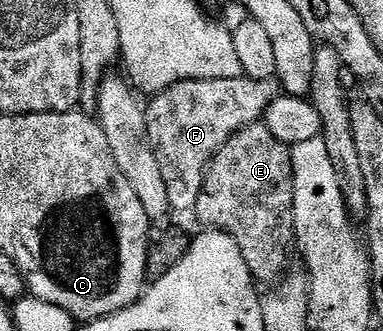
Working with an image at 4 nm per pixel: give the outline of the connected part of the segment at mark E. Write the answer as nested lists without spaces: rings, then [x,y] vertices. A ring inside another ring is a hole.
[[[264,123],[248,125],[243,131],[231,135],[227,143],[209,164],[205,176],[205,186],[197,200],[195,216],[202,221],[202,226],[219,229],[229,233],[235,243],[239,243],[239,251],[243,251],[243,259],[247,259],[247,267],[251,271],[254,282],[262,286],[273,287],[286,276],[289,265],[289,248],[295,245],[293,232],[293,154],[290,146],[279,143],[271,131],[267,131]]]

